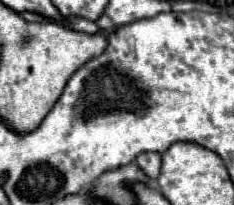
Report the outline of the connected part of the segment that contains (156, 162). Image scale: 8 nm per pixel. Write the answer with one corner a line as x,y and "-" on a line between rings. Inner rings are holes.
143,152
137,156
137,164
143,168
143,172
155,180
159,176
159,168
161,168
161,156
157,152

